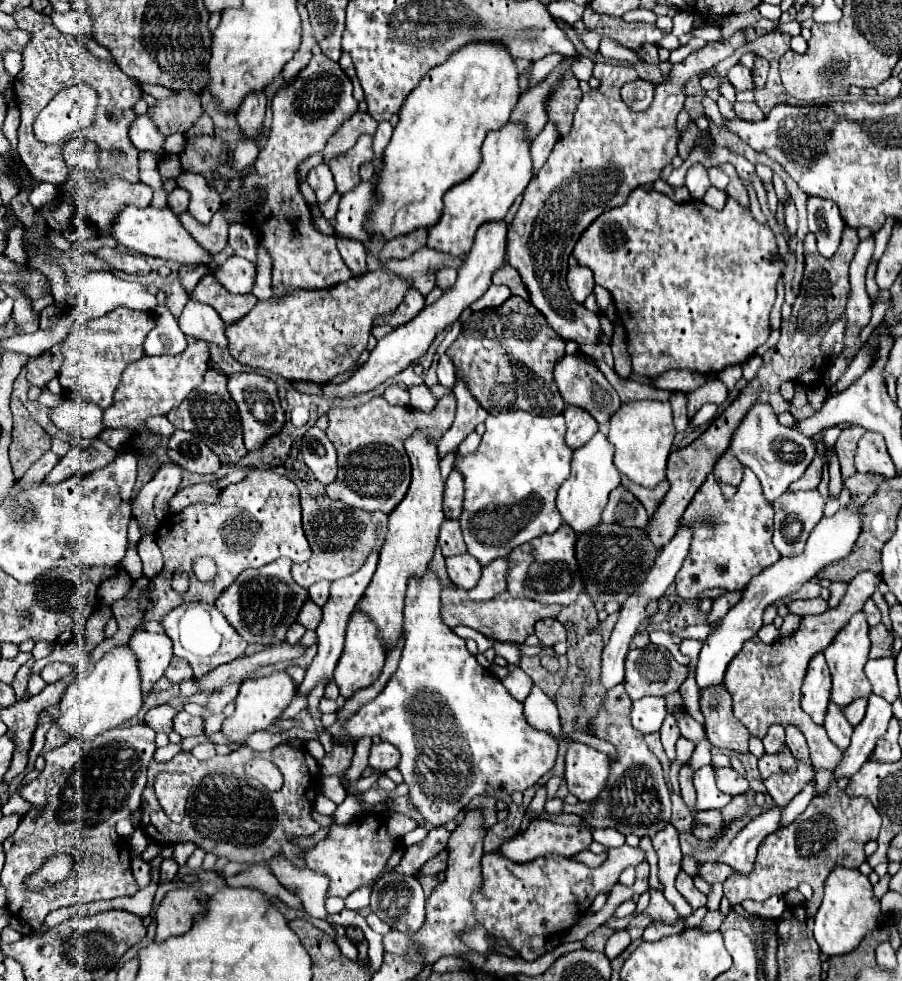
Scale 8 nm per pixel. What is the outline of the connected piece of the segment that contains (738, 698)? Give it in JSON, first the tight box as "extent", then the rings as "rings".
{"extent":[725,571,881,769],"rings":[[[861,571],[851,583],[841,599],[837,609],[827,609],[823,615],[807,615],[803,617],[799,629],[789,637],[779,637],[771,645],[765,645],[759,637],[745,641],[741,653],[729,663],[725,673],[725,687],[733,697],[733,715],[749,729],[753,737],[765,737],[769,725],[793,725],[797,727],[811,749],[811,761],[815,769],[835,769],[841,761],[841,751],[831,743],[825,729],[815,725],[809,715],[801,709],[801,683],[805,679],[805,671],[809,667],[809,659],[813,655],[825,651],[825,647],[835,639],[839,627],[845,625],[857,611],[863,609],[865,601],[873,595],[881,577],[871,571]]]}

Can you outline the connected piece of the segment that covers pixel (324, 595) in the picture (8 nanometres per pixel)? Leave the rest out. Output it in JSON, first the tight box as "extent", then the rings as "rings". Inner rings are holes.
{"extent":[309,581,331,607],"rings":[[[319,581],[313,587],[309,587],[309,597],[319,607],[323,607],[327,603],[327,599],[329,599],[329,585],[331,585],[329,581]]]}

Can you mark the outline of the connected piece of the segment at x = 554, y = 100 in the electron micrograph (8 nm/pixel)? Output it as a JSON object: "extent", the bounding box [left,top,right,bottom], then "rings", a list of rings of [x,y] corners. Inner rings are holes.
{"extent":[547,75,583,137],"rings":[[[565,75],[565,79],[557,83],[557,91],[553,91],[553,95],[549,97],[549,107],[547,107],[549,121],[557,123],[561,137],[569,133],[573,111],[581,101],[581,95],[583,93],[579,89],[579,81],[573,75]]]}

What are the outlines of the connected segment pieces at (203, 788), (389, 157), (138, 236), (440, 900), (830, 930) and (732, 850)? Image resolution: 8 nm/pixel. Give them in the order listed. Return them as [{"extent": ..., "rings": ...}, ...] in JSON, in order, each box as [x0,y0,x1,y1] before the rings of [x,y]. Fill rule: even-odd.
[{"extent":[141,747,321,869],"rings":[[[241,747],[231,751],[229,755],[217,755],[209,761],[197,761],[191,753],[179,753],[167,763],[151,761],[149,765],[149,783],[143,793],[143,817],[141,827],[149,835],[151,841],[161,845],[175,845],[179,841],[193,841],[205,853],[213,853],[217,857],[227,857],[229,861],[269,861],[277,855],[285,855],[295,867],[305,869],[305,859],[299,845],[293,843],[295,837],[311,837],[321,827],[313,821],[313,801],[319,793],[321,769],[319,763],[305,751],[295,747],[275,747],[269,753],[257,753],[249,747]],[[253,757],[265,757],[271,763],[279,765],[285,785],[281,791],[271,793],[261,783],[245,777],[245,763]],[[158,773],[186,773],[193,779],[193,791],[187,799],[187,811],[181,825],[163,817],[163,833],[157,831],[151,823],[151,811],[159,809],[153,784]],[[209,775],[227,775],[227,777],[209,777]]]},{"extent":[369,43,519,241],"rings":[[[471,43],[453,53],[443,65],[431,69],[425,79],[407,95],[399,123],[395,125],[391,143],[383,151],[381,169],[375,173],[375,191],[381,201],[369,209],[369,237],[381,235],[391,241],[399,235],[409,235],[421,227],[433,227],[443,213],[443,195],[457,183],[463,183],[473,175],[481,163],[481,145],[489,131],[501,129],[519,99],[515,59],[507,49],[491,43]]]},{"extent":[113,205,215,271],"rings":[[[127,205],[121,215],[117,217],[117,223],[113,225],[113,237],[137,251],[137,253],[143,253],[143,255],[149,255],[149,257],[159,257],[159,259],[165,259],[165,261],[175,261],[179,265],[185,265],[185,263],[205,263],[205,267],[213,267],[215,271],[215,265],[213,265],[213,259],[211,259],[211,253],[205,251],[187,231],[185,227],[181,225],[179,217],[169,211],[167,207],[165,209],[157,209],[157,207],[147,207],[147,209],[139,209],[139,207],[133,207],[133,205]]]},{"extent":[385,809,487,963],"rings":[[[469,809],[465,813],[465,819],[457,825],[457,829],[451,833],[451,839],[447,843],[447,871],[445,871],[445,881],[437,885],[433,895],[427,899],[429,901],[429,913],[425,925],[415,933],[415,935],[405,935],[399,931],[391,931],[385,935],[385,951],[389,953],[405,953],[407,943],[411,939],[419,941],[425,951],[425,963],[435,963],[439,957],[445,955],[461,955],[461,953],[471,953],[469,947],[465,947],[459,939],[459,933],[465,931],[467,927],[475,925],[475,913],[473,913],[473,903],[471,903],[471,893],[473,889],[479,887],[481,883],[481,855],[483,855],[483,837],[487,833],[485,827],[485,817],[479,809]]]},{"extent":[815,867,881,957],"rings":[[[833,867],[825,881],[825,895],[823,903],[815,915],[815,941],[821,947],[821,953],[827,957],[845,955],[853,951],[861,939],[877,927],[881,921],[881,907],[879,899],[875,899],[869,879],[859,869],[847,867]]]},{"extent":[719,807,781,875],"rings":[[[773,807],[773,809],[767,809],[763,815],[755,817],[753,821],[749,821],[743,827],[743,831],[733,839],[729,849],[719,855],[719,861],[731,865],[739,875],[749,875],[749,871],[753,871],[759,843],[767,835],[777,831],[779,819],[781,819],[781,809]]]}]

